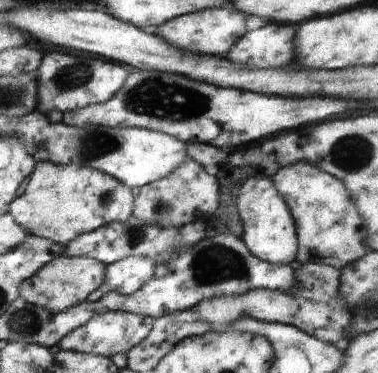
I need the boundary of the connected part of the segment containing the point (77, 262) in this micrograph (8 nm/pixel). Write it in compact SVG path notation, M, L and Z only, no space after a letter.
M61 255L53 262L43 266L37 274L27 278L21 285L20 296L29 303L46 308L50 312L59 313L71 310L71 307L78 306L85 302L89 293L95 289L103 288L107 279L107 265L101 261L85 256Z

